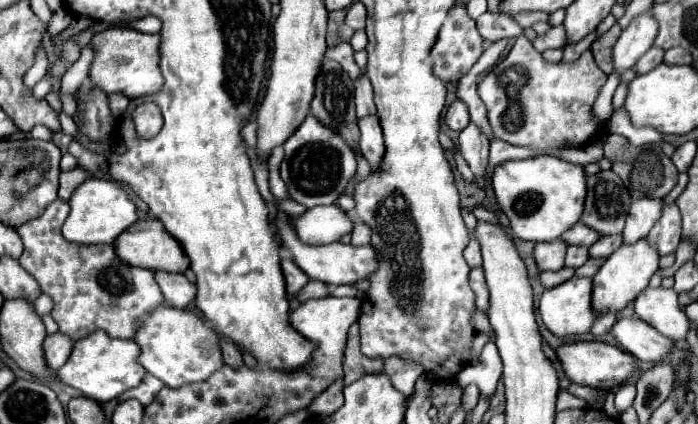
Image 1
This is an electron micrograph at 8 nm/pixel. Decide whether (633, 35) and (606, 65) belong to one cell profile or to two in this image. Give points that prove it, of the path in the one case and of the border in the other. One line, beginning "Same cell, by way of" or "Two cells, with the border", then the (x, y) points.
Two cells, with the border (614, 70), (613, 47), (615, 46), (615, 43), (619, 40), (622, 30)

